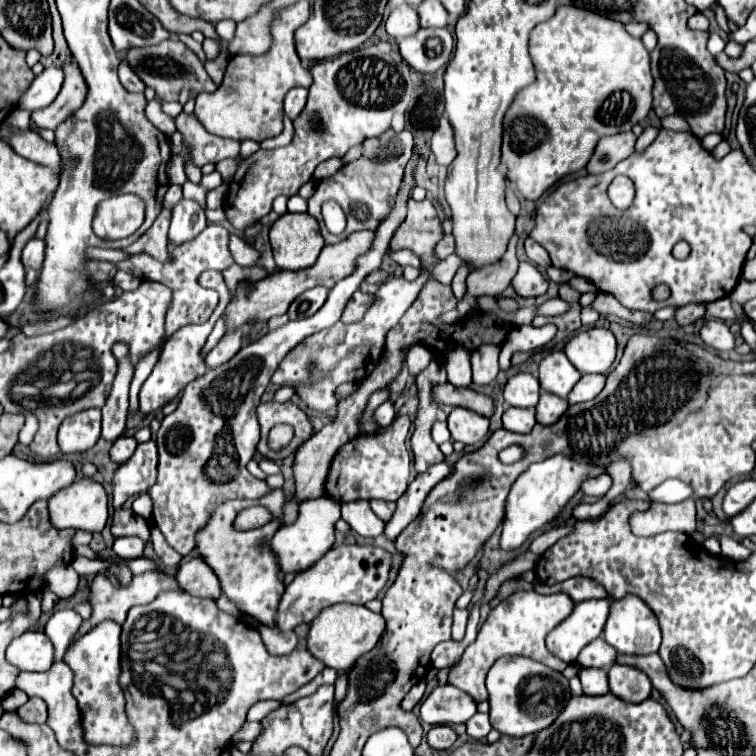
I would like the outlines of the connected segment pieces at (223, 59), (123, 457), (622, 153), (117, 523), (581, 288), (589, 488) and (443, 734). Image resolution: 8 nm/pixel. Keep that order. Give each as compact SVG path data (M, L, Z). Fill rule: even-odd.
M222 42L222 54L218 58L207 60L204 63L205 70L216 84L222 82L222 76L224 76L226 64L228 64L228 58L230 58L230 54L228 54L228 48L226 48L226 42Z
M124 434L124 436L120 436L118 440L114 440L114 444L112 444L112 448L110 448L110 458L112 458L116 464L124 464L124 462L134 454L136 446L138 446L138 442L134 440L134 436Z
M632 132L604 136L598 142L594 156L586 166L588 174L602 174L606 170L612 170L620 160L628 158L634 152L634 142L636 142L636 136Z
M118 508L112 516L112 534L118 536L138 536L144 542L150 538L150 526L148 522L134 514L130 508Z
M574 276L574 278L570 278L570 282L568 282L576 292L580 292L580 294L584 294L584 292L596 292L596 286L594 284L590 284L588 280L584 280L584 278L578 278L578 276Z
M600 474L596 478L588 478L582 482L582 492L586 496L596 496L596 498L602 498L606 496L606 492L610 490L612 486L612 478L608 474Z
M434 726L428 732L428 744L436 750L448 750L456 742L458 734L450 726Z

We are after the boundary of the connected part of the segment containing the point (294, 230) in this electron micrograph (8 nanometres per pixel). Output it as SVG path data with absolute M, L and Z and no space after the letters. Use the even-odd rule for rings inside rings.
M284 214L270 228L270 246L278 270L302 270L316 262L324 238L310 214Z

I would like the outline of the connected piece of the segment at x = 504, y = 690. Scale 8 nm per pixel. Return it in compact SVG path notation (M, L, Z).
M502 656L496 660L488 672L486 688L490 694L490 722L500 734L508 736L526 736L548 728L570 698L564 674L522 656Z

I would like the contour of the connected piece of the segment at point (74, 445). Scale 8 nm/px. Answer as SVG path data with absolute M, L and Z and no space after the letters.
M90 408L68 416L58 430L58 446L64 454L84 452L100 438L100 410Z

